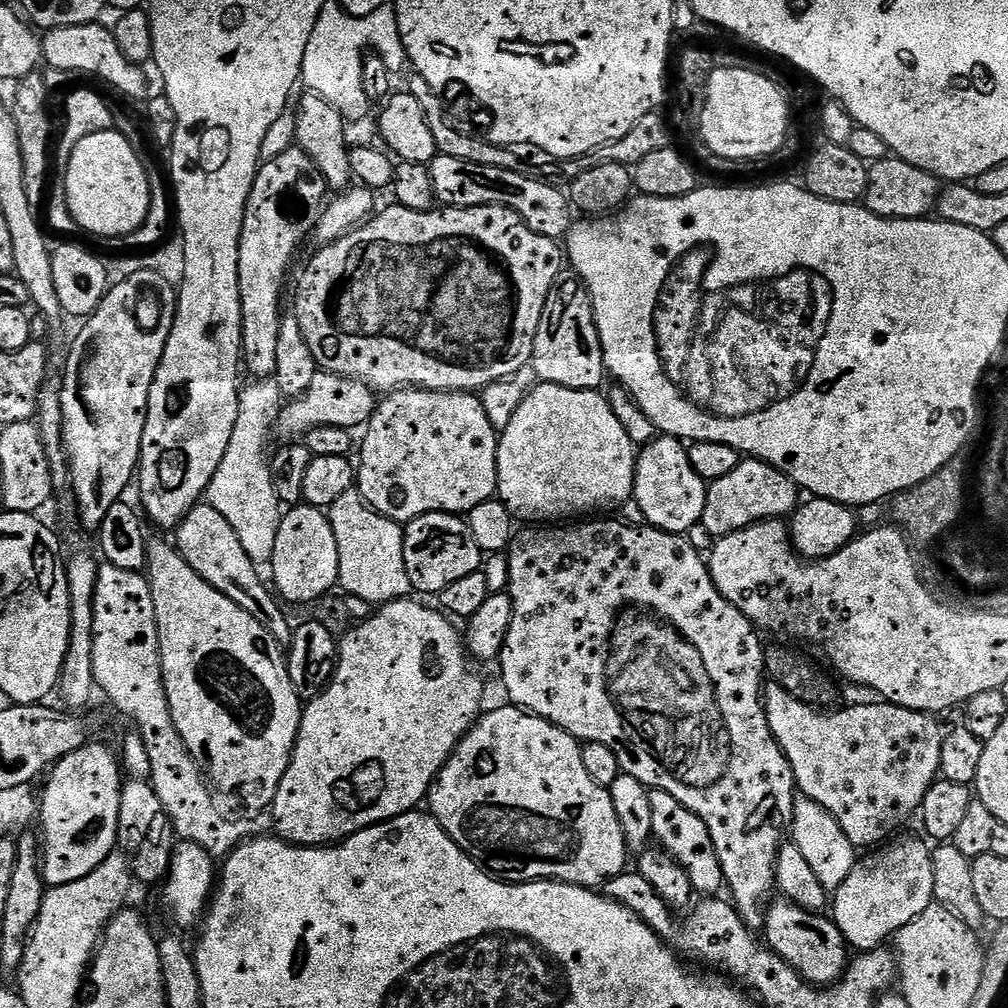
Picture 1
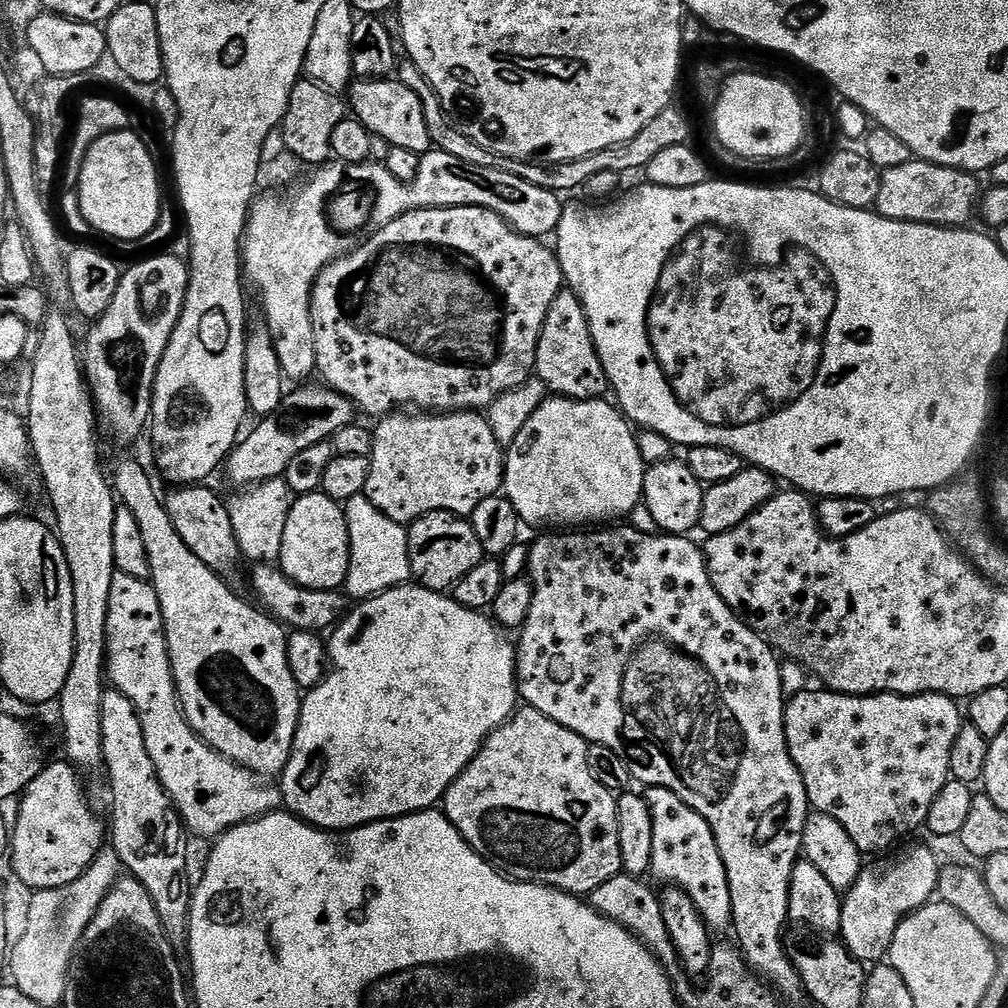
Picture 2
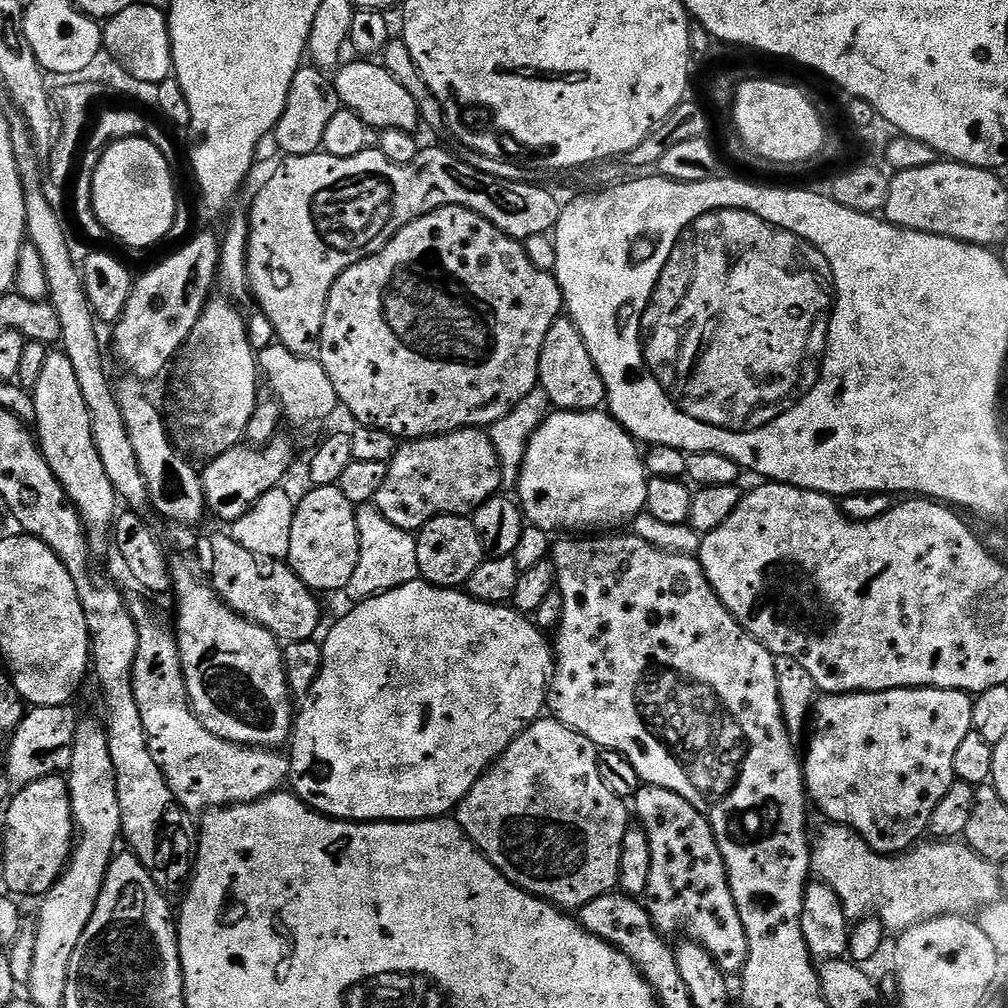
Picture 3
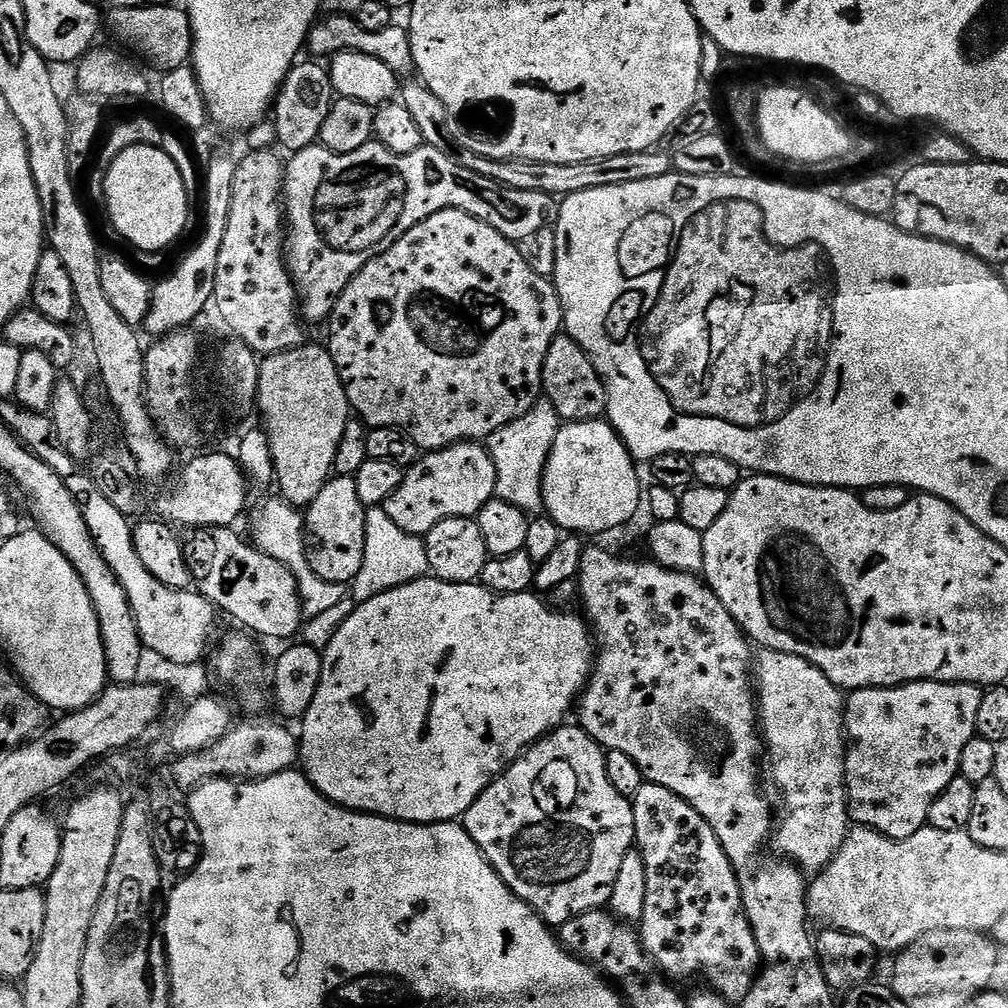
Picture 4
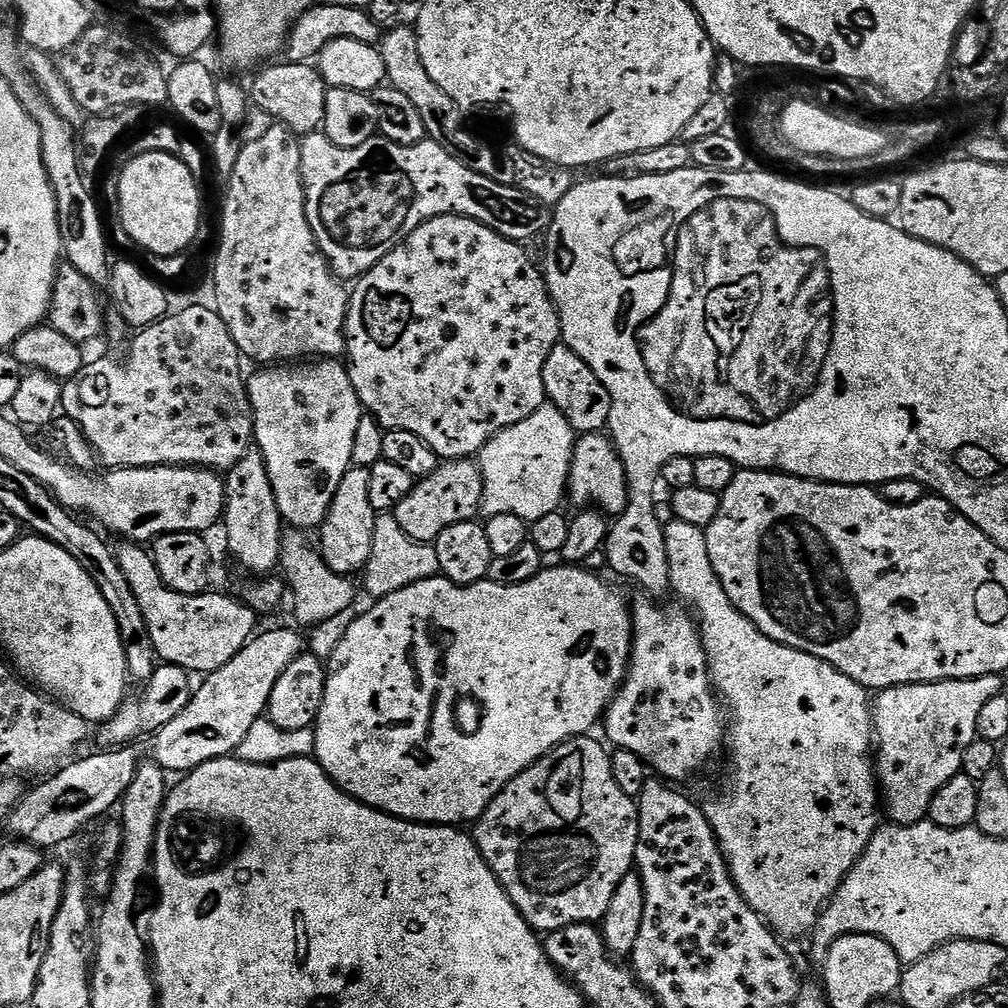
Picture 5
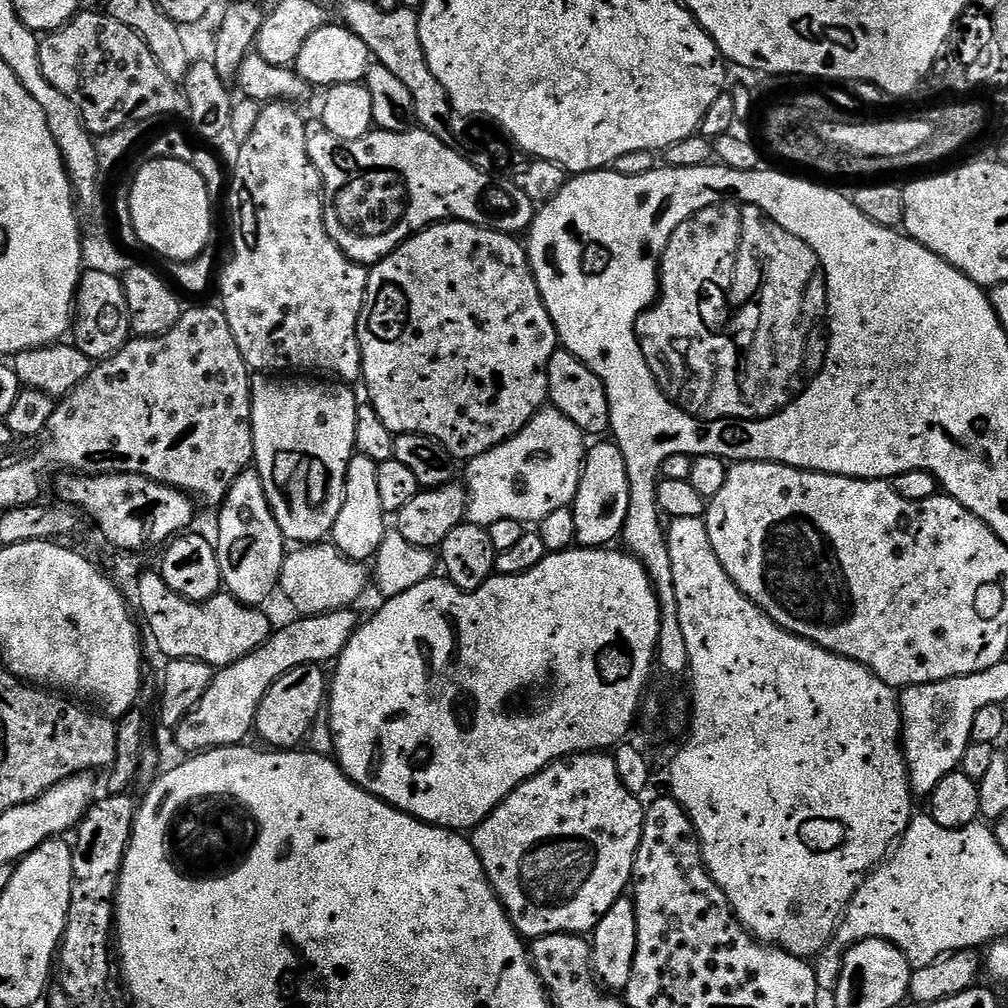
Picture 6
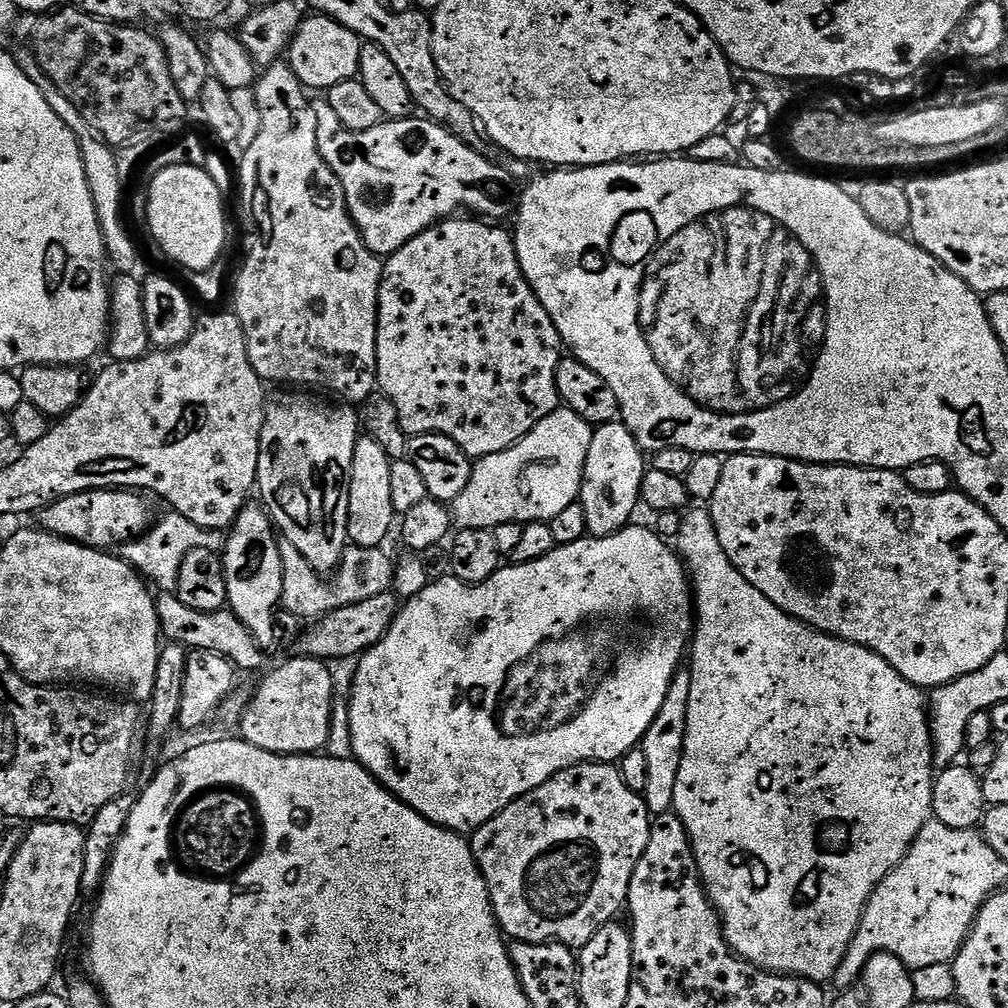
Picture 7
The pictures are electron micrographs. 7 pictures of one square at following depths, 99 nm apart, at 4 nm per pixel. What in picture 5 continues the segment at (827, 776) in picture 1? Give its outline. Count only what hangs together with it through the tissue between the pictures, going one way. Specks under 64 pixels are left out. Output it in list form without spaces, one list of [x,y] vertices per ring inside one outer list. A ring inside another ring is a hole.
[[[979,676],[973,680],[939,680],[937,684],[899,684],[897,688],[885,688],[875,693],[872,726],[878,741],[878,755],[874,767],[882,793],[882,808],[888,811],[893,825],[917,824],[925,819],[934,794],[961,772],[962,754],[966,754],[966,746],[978,738],[978,713],[990,698],[1001,695],[1000,682],[1000,676]]]

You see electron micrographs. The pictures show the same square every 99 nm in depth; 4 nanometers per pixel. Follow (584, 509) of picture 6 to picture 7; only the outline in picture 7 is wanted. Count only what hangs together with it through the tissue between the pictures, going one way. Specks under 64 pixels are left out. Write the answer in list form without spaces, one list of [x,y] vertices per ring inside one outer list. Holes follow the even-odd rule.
[[[615,420],[593,429],[578,501],[586,510],[588,536],[612,536],[629,525],[629,519],[640,506],[641,482],[645,471],[645,453],[623,422]]]

